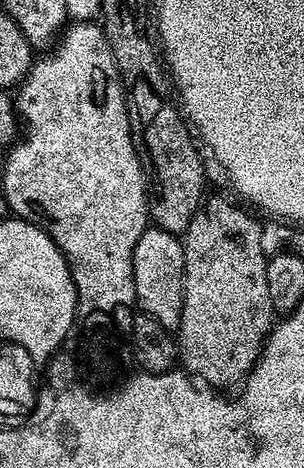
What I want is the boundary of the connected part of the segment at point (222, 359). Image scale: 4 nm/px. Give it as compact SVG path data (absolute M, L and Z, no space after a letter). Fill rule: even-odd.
M208 197L201 203L192 224L182 232L182 242L184 300L178 332L178 359L181 364L184 362L183 370L189 376L205 379L208 382L205 384L213 388L228 389L231 383L239 384L251 371L264 350L268 332L274 326L270 285L266 285L268 259L264 255L264 235L254 216L224 199Z

